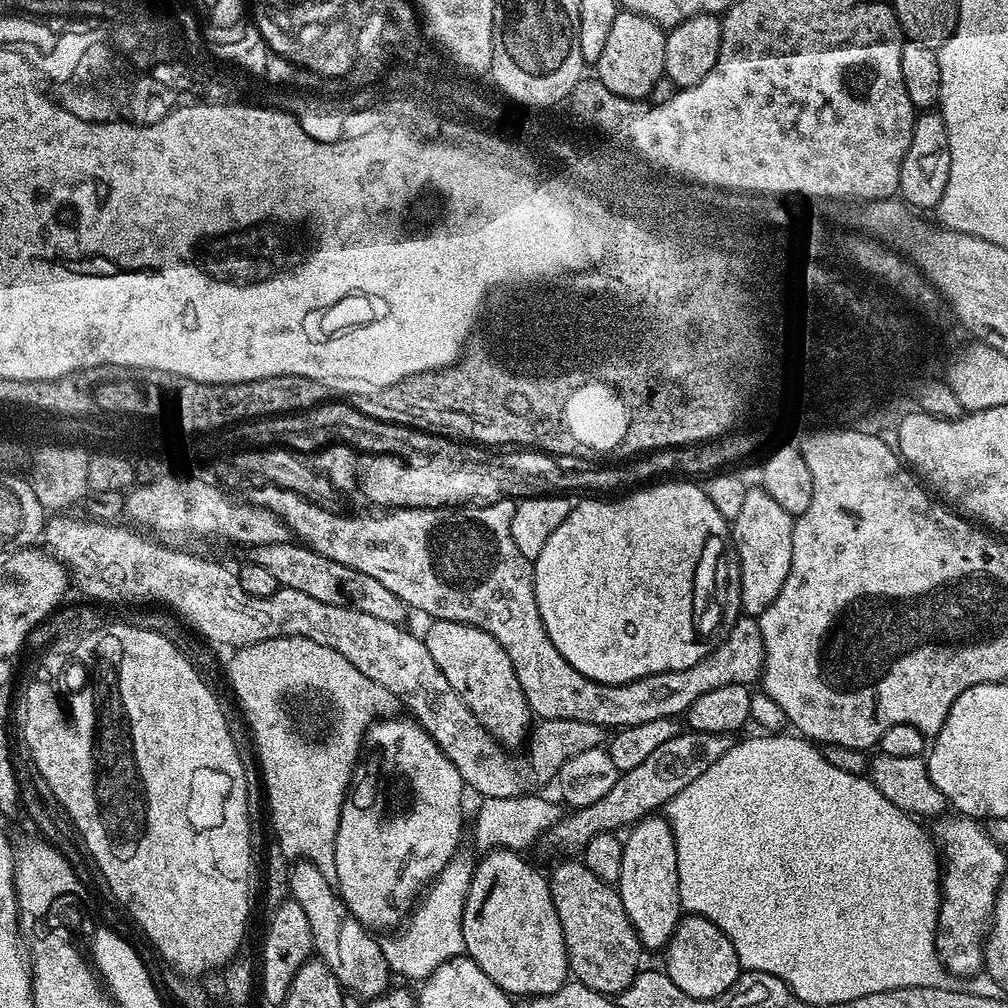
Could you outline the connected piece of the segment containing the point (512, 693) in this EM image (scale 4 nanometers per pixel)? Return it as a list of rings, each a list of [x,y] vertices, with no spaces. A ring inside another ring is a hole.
[[[432,620],[429,625],[428,633],[423,633],[422,639],[426,650],[430,650],[430,658],[434,658],[438,670],[446,674],[446,682],[454,686],[462,702],[466,702],[466,706],[476,715],[478,722],[482,722],[485,730],[498,743],[509,750],[519,749],[516,747],[519,744],[521,747],[530,735],[530,729],[534,724],[534,713],[528,706],[528,699],[518,682],[518,674],[514,674],[514,666],[506,650],[502,650],[500,643],[490,634],[486,634],[486,630],[469,624],[460,624],[457,620]]]

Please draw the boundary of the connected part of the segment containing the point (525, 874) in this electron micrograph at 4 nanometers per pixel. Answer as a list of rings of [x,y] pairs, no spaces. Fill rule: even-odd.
[[[495,848],[492,851],[485,851],[476,861],[476,868],[473,870],[473,880],[470,882],[469,896],[466,898],[464,917],[462,918],[462,933],[465,934],[464,951],[468,959],[479,965],[480,969],[494,981],[504,992],[516,998],[527,998],[529,996],[545,996],[554,994],[570,976],[568,967],[568,951],[562,934],[562,922],[558,918],[558,910],[554,906],[552,891],[548,885],[548,876],[540,873],[532,864],[527,864],[519,851],[512,851],[510,848]]]

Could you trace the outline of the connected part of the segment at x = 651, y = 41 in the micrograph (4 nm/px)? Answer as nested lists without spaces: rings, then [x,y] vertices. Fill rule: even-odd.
[[[621,10],[614,18],[614,27],[606,46],[602,50],[602,58],[594,65],[595,79],[619,96],[631,100],[642,100],[648,97],[650,90],[654,90],[654,82],[664,75],[666,62],[666,42],[668,41],[665,29],[637,12]]]

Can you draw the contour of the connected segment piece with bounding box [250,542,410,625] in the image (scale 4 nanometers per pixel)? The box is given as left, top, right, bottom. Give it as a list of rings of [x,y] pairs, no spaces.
[[[285,542],[283,544],[258,544],[251,549],[251,563],[258,566],[266,566],[274,578],[278,578],[281,588],[293,588],[302,594],[310,594],[310,598],[318,598],[318,602],[326,602],[330,606],[346,606],[356,608],[362,614],[371,614],[374,618],[382,618],[382,622],[403,625],[404,619],[410,615],[408,605],[394,594],[394,590],[386,590],[378,578],[370,578],[370,574],[362,574],[362,570],[350,570],[350,566],[342,566],[342,562],[334,562],[322,554],[318,554],[313,548],[299,542]]]

